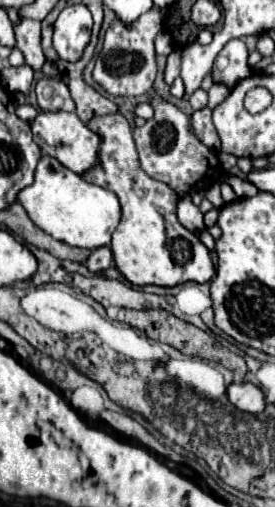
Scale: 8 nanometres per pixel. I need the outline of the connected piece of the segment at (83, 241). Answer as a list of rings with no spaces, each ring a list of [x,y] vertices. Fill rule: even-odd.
[[[47,155],[41,157],[37,165],[35,183],[19,193],[19,203],[25,207],[31,221],[47,235],[71,247],[91,251],[111,243],[111,235],[121,219],[119,199],[113,191],[85,181],[83,177],[63,167],[57,159],[51,159]]]

